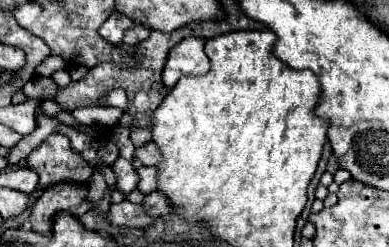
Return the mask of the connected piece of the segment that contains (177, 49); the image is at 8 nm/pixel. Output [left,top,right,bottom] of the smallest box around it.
[162,36,210,88]

